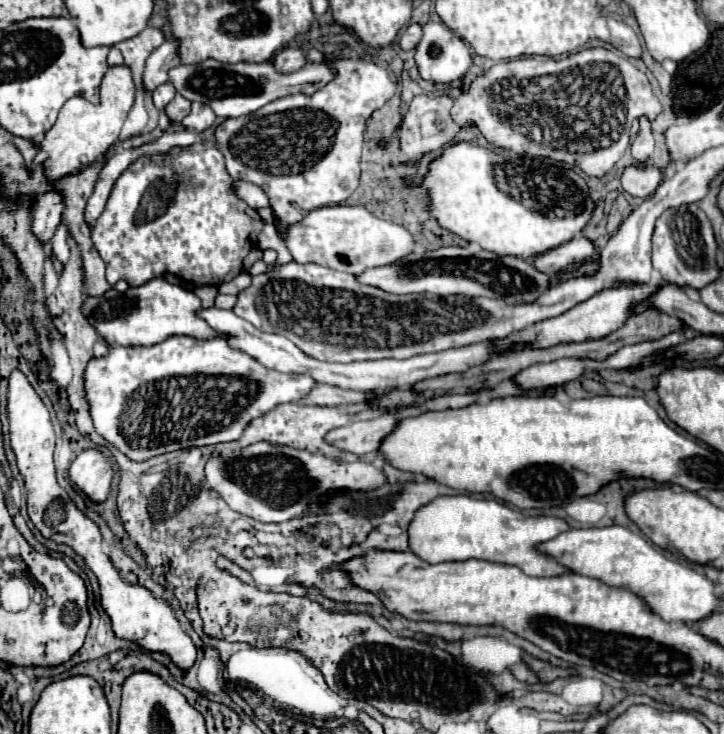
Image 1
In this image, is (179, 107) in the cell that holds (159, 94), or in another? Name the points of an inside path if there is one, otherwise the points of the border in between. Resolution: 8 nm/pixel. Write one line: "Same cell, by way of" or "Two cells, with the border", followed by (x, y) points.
Two cells, with the border (164, 110), (164, 108), (173, 100), (173, 97), (175, 97), (176, 92)

